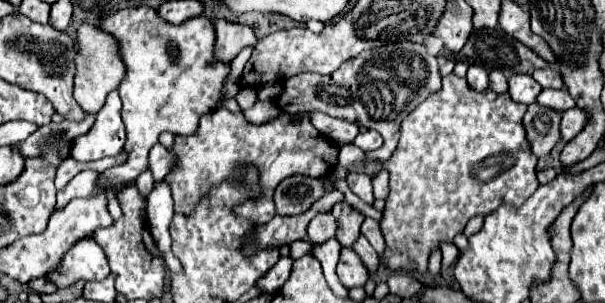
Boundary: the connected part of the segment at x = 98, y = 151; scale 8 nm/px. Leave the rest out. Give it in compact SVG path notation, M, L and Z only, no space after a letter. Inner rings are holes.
M109 93L107 105L99 111L93 127L81 135L73 147L71 157L77 161L95 161L103 157L115 157L125 147L125 125L121 121L121 99L119 93Z

